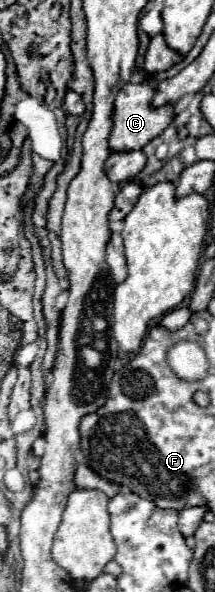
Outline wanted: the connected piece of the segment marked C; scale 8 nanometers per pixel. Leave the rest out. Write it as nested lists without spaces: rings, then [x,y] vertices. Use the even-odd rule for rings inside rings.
[[[147,82],[127,84],[119,90],[119,94],[115,98],[115,126],[111,130],[111,154],[141,150],[149,140],[157,138],[167,128],[167,124],[173,120],[171,106],[151,108],[153,94],[155,94],[155,90]]]

